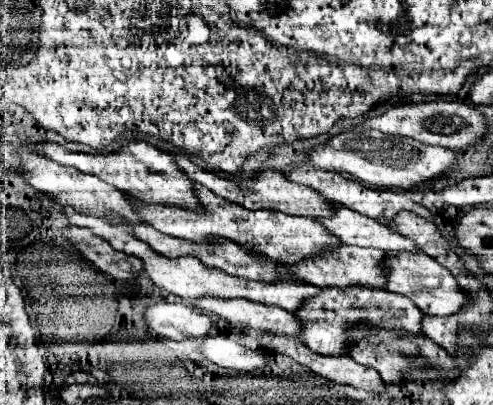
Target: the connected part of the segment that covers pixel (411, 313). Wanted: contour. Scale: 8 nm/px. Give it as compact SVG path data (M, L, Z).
M322 288L322 292L314 296L314 300L306 300L306 304L302 304L302 310L294 312L294 316L300 320L300 338L306 342L310 350L324 356L346 354L346 342L348 342L346 328L358 320L368 320L368 324L376 328L408 330L408 332L422 330L420 328L422 312L410 298L372 288Z

